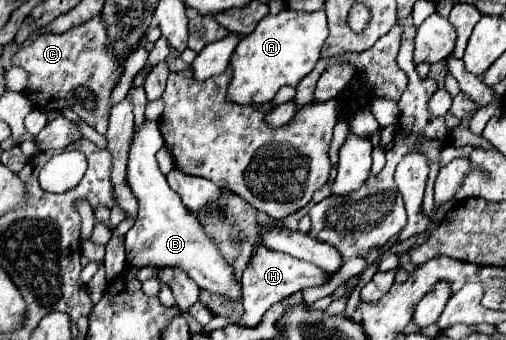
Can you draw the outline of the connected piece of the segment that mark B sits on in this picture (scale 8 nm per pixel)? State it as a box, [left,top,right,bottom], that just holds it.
[126,122,242,302]

